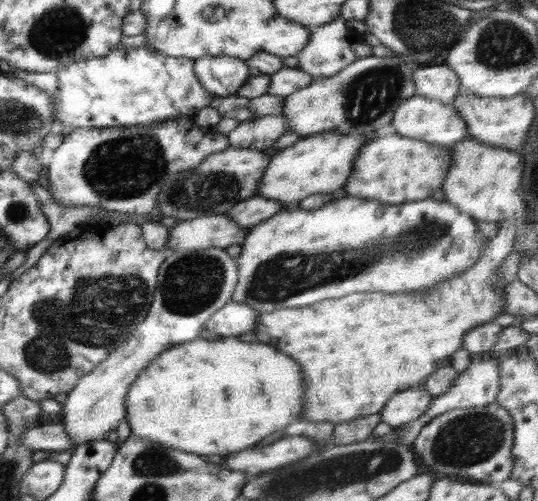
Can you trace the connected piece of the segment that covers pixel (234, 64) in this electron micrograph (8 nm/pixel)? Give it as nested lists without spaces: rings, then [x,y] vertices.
[[[230,56],[199,57],[194,61],[194,74],[204,89],[217,96],[234,96],[251,78],[248,64]]]

